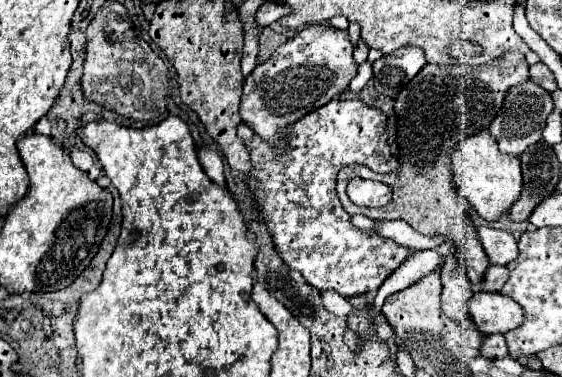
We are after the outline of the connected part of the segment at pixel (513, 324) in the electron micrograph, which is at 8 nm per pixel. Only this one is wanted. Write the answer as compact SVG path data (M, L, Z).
M477 292L471 296L469 306L473 322L485 336L505 334L523 324L523 308L503 294Z

